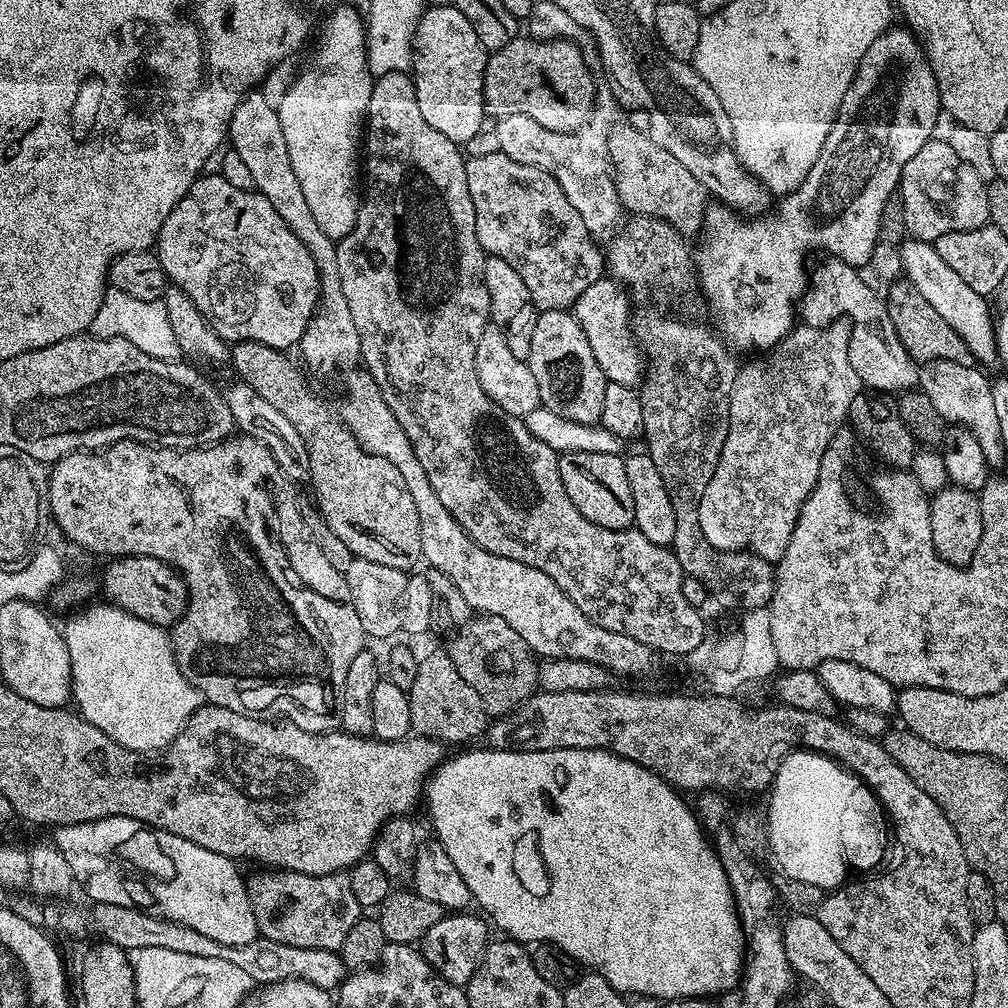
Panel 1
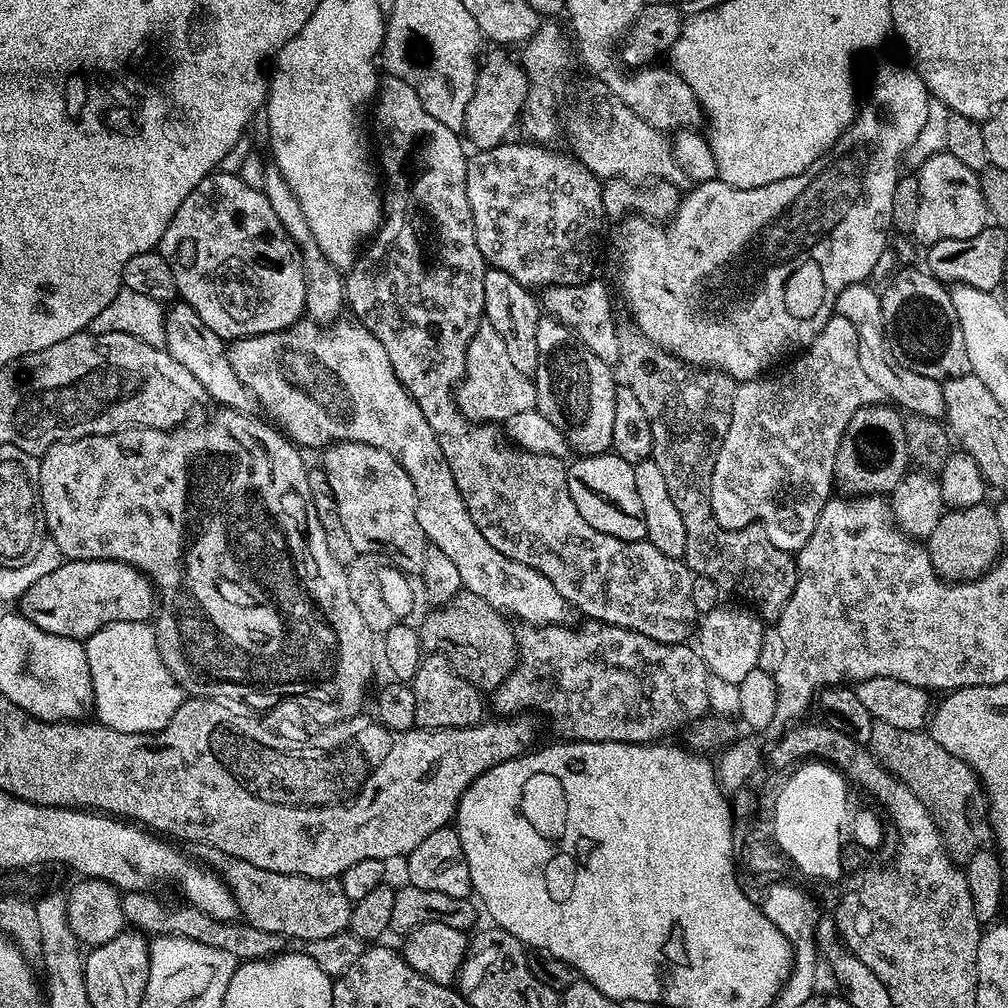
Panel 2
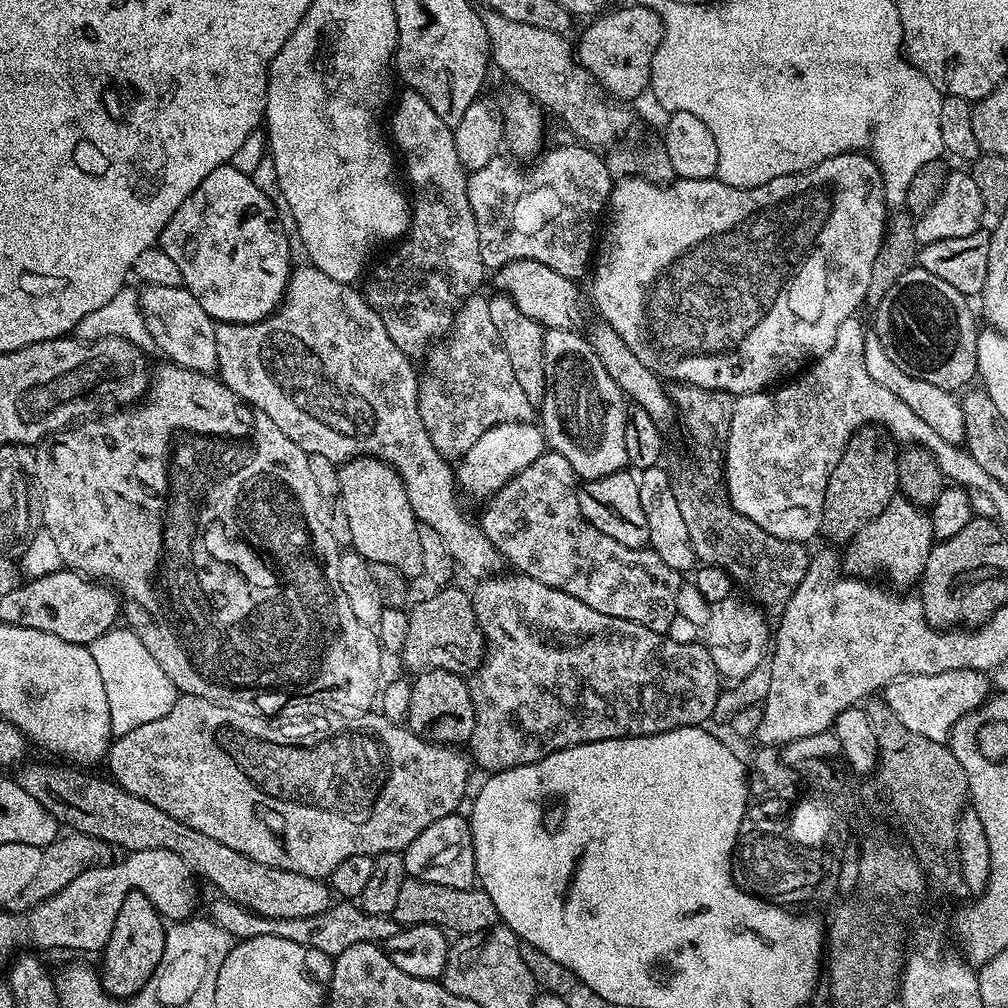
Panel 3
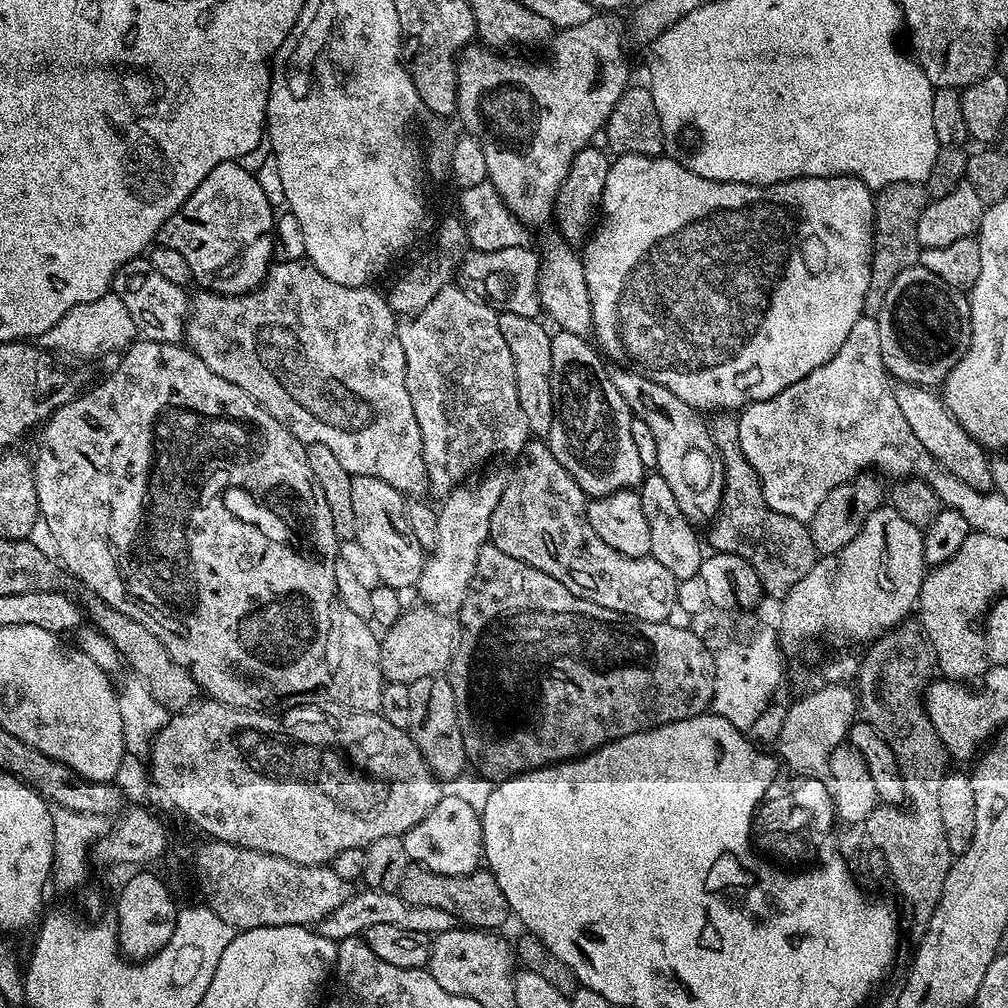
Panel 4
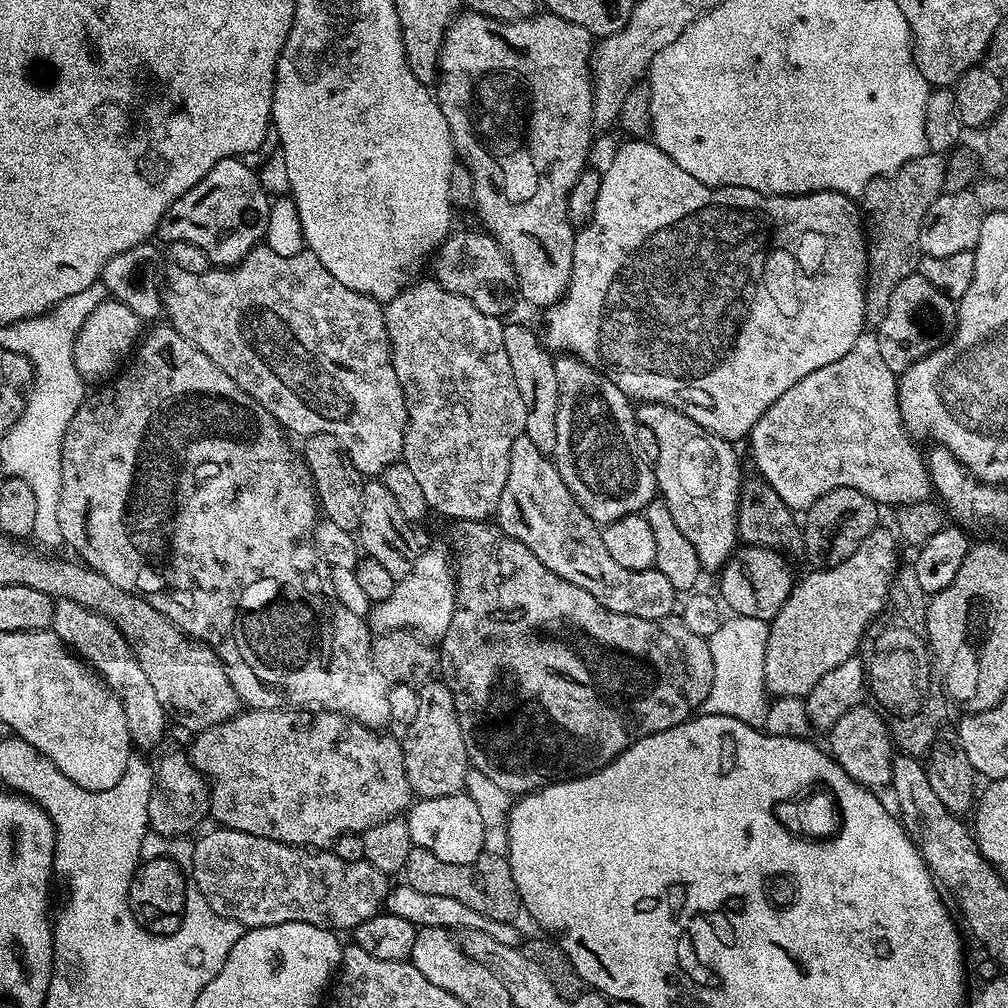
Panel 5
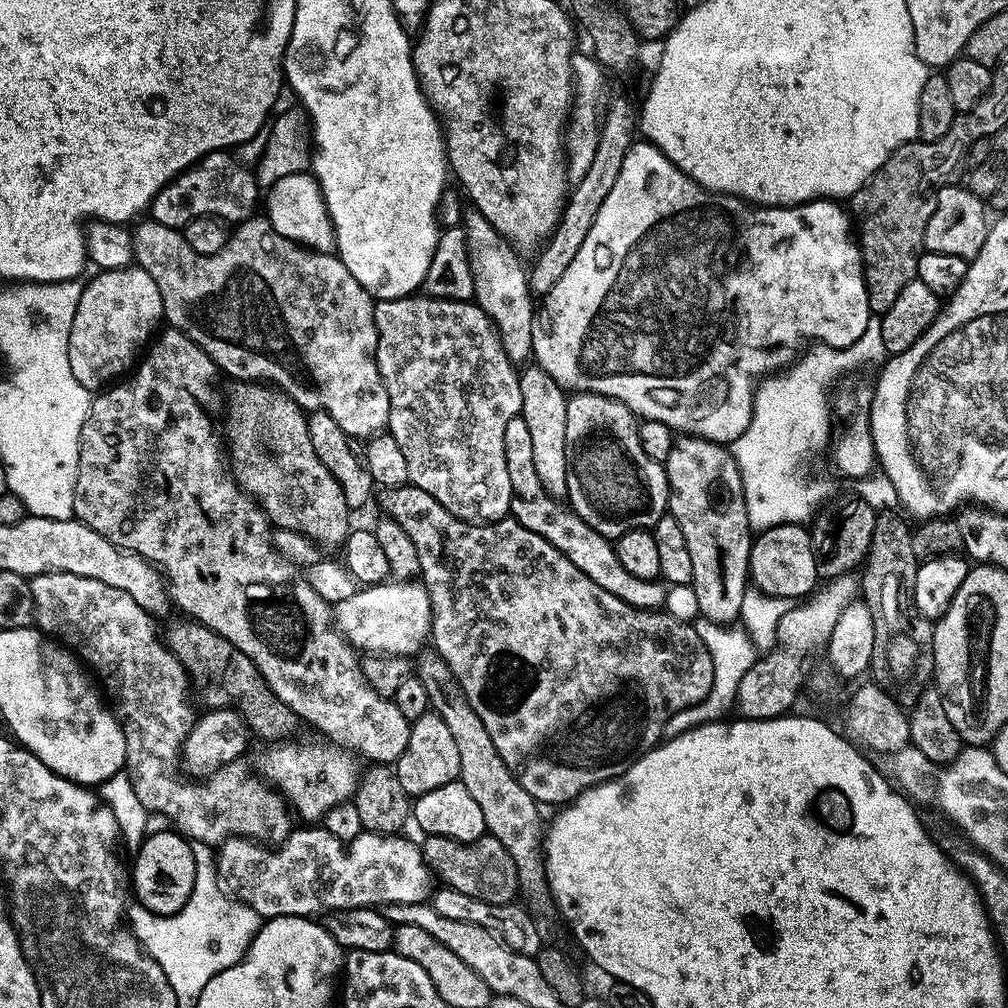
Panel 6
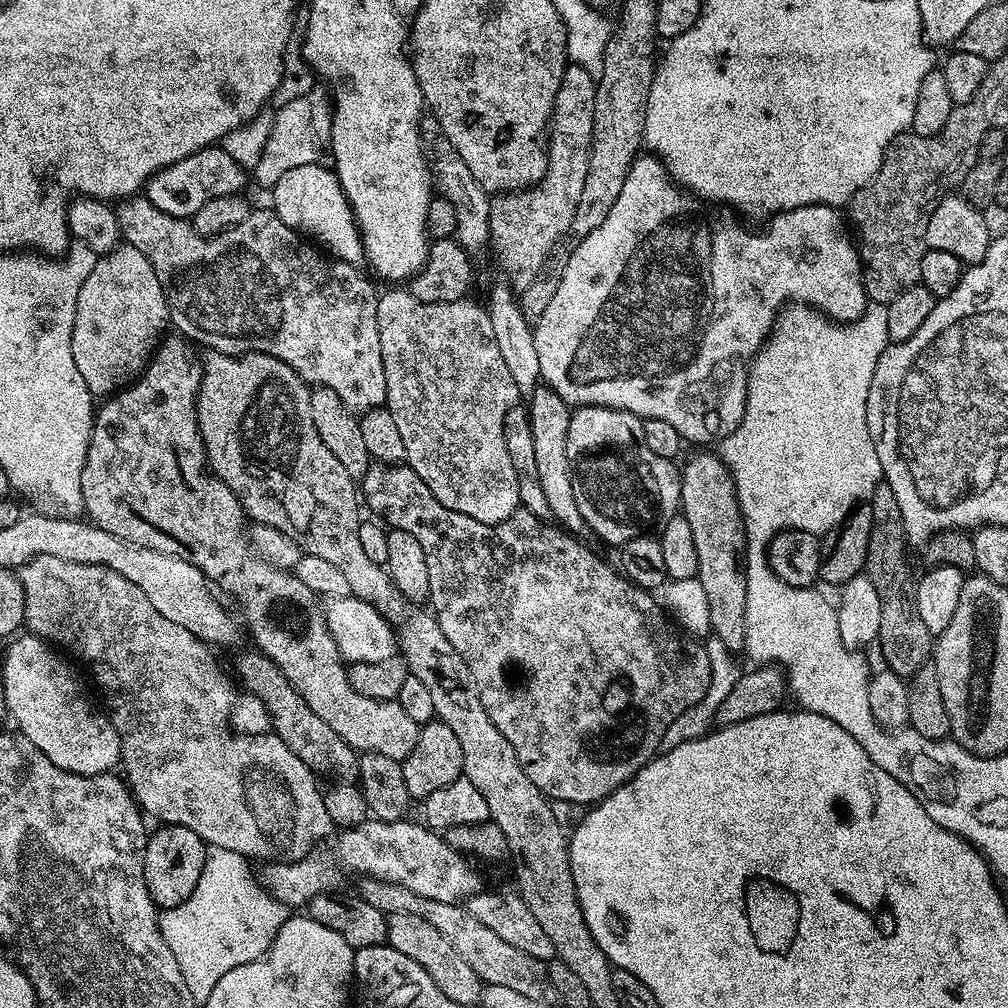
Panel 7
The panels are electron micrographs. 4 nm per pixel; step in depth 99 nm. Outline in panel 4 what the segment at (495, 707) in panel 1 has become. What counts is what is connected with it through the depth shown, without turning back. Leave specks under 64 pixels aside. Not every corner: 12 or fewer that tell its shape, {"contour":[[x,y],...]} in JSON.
{"contour":[[410,607],[380,636],[389,684],[441,675],[458,624]]}

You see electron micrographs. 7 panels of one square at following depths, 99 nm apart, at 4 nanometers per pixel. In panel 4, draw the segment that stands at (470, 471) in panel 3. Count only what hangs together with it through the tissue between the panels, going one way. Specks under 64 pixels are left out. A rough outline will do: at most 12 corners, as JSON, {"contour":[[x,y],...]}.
{"contour":[[505,473],[457,486],[436,513],[421,601],[459,613]]}

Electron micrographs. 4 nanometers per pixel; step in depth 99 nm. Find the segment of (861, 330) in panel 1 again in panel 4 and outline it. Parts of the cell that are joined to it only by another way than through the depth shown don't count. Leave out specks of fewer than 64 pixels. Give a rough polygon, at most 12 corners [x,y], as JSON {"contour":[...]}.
{"contour":[[895,385],[914,438],[954,478],[992,488],[989,453],[931,387]]}

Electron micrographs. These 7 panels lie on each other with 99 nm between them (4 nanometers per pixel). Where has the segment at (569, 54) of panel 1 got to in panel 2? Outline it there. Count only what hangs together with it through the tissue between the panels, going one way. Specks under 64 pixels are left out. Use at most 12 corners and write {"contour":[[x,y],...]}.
{"contour":[[496,50],[481,63],[462,132],[477,151],[521,119],[527,74]]}

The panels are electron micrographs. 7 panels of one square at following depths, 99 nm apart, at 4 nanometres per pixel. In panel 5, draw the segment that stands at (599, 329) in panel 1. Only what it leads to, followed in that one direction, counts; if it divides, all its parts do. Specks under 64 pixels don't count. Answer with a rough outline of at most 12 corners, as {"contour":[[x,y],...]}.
{"contour":[[453,231],[434,279],[503,317],[516,271],[487,231]]}

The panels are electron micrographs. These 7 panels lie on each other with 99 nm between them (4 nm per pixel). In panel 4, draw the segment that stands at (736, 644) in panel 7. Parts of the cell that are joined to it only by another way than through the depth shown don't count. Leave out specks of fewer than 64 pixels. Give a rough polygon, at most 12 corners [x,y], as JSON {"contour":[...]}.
{"contour":[[624,366],[611,378],[658,442],[655,471],[694,526],[715,520],[724,463],[705,417]]}

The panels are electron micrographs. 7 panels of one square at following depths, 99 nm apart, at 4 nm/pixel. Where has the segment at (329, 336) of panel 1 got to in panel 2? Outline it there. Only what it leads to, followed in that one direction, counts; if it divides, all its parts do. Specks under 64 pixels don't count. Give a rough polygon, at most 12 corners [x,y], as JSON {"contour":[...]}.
{"contour":[[275,166],[263,194],[298,246],[307,319],[345,311],[344,276],[318,247],[298,198]]}

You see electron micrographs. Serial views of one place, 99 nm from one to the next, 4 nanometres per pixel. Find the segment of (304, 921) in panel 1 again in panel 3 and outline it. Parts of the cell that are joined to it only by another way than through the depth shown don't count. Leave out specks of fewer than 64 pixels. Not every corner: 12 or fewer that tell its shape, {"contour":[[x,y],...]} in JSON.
{"contour":[[19,769],[57,825],[171,850],[260,916],[323,917],[324,880],[254,858],[111,779]]}

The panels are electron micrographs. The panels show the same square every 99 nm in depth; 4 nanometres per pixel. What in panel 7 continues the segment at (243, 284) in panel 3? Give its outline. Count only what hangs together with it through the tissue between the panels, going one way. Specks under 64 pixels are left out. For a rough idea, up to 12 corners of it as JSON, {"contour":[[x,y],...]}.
{"contour":[[224,147],[160,169],[146,195],[162,214],[192,218],[243,193],[246,169]]}

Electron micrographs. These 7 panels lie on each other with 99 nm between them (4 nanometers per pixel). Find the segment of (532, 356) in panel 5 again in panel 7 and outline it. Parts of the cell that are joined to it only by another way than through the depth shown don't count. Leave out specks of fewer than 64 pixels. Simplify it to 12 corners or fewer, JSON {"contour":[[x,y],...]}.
{"contour":[[535,388],[528,409],[534,463],[551,519],[585,531],[566,436],[573,409]]}

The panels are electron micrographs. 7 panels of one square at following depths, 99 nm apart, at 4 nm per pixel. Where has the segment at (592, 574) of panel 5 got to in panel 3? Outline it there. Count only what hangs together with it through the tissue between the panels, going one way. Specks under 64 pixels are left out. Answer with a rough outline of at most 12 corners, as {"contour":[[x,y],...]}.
{"contour":[[546,450],[485,503],[517,573],[667,633],[681,573],[590,526]]}

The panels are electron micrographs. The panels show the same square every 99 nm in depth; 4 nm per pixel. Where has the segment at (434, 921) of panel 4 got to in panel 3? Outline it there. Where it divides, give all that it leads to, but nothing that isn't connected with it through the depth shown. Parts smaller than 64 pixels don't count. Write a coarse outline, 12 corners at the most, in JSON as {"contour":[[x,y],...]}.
{"contour":[[216,898],[206,912],[237,941],[277,936],[335,958],[394,938],[401,924],[356,902],[306,918],[266,918]]}

